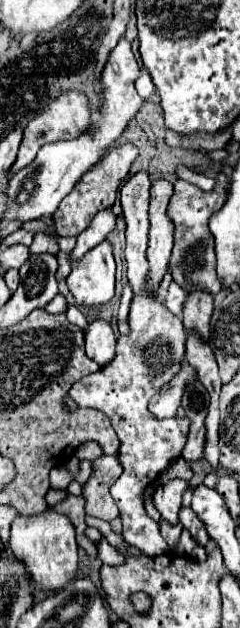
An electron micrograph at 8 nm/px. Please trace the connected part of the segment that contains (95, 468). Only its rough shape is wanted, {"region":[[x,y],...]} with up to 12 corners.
{"region":[[102,455],[82,487],[86,513],[104,521],[120,515],[110,487],[120,477],[118,457]]}

